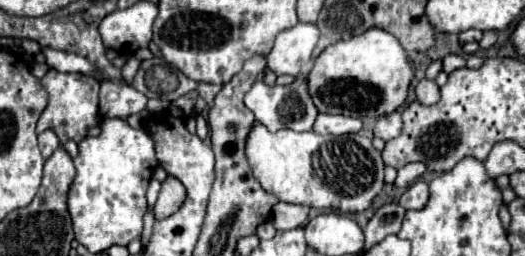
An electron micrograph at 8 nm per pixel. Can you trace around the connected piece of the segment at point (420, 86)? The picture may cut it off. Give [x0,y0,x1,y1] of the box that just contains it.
[415,79,439,105]

